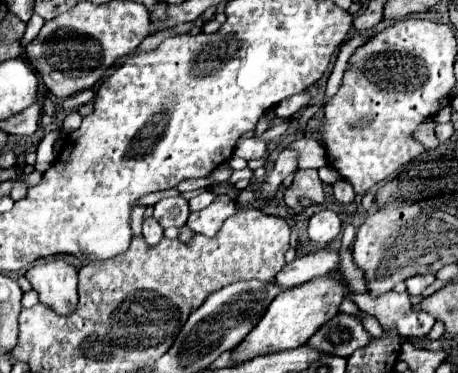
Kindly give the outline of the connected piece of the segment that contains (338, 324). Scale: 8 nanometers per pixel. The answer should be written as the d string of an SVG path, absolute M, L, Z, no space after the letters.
M338 313L310 337L308 347L326 349L326 353L350 357L350 353L366 347L368 343L372 343L372 337L360 325L360 321L356 321L356 317L352 315Z

